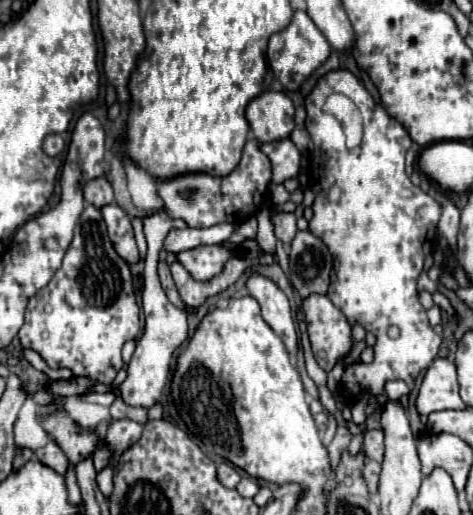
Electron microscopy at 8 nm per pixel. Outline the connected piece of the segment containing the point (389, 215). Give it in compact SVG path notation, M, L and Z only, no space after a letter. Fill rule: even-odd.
M331 70L311 90L305 98L305 128L313 142L313 160L315 172L319 176L319 192L313 202L313 218L309 220L309 230L325 242L329 252L333 254L333 276L331 286L327 290L329 300L345 314L345 318L353 324L363 326L367 332L373 332L377 342L373 350L371 364L349 364L341 378L341 388L345 390L347 398L357 398L363 390L369 390L373 396L381 396L385 390L385 382L389 380L405 380L409 386L415 384L417 374L421 368L427 368L441 346L441 336L437 336L427 320L425 308L419 304L417 298L417 278L423 270L423 242L427 238L427 230L435 228L441 216L441 206L435 198L425 194L421 188L413 186L409 176L405 174L405 154L411 146L411 138L401 122L387 114L383 104L375 102L373 96L365 90L355 74L349 70ZM339 92L351 98L359 112L363 124L363 140L357 148L345 148L345 134L341 124L323 112L323 104L329 94ZM389 326L399 328L399 336L393 340L389 338Z

